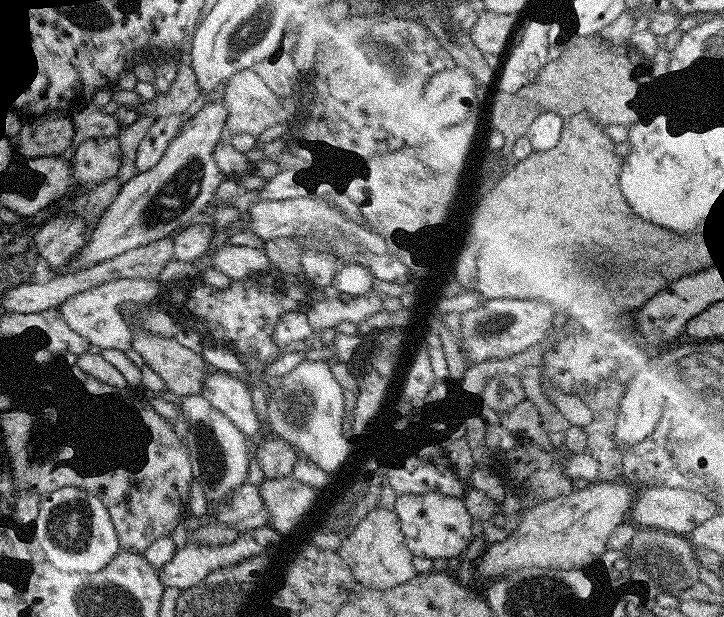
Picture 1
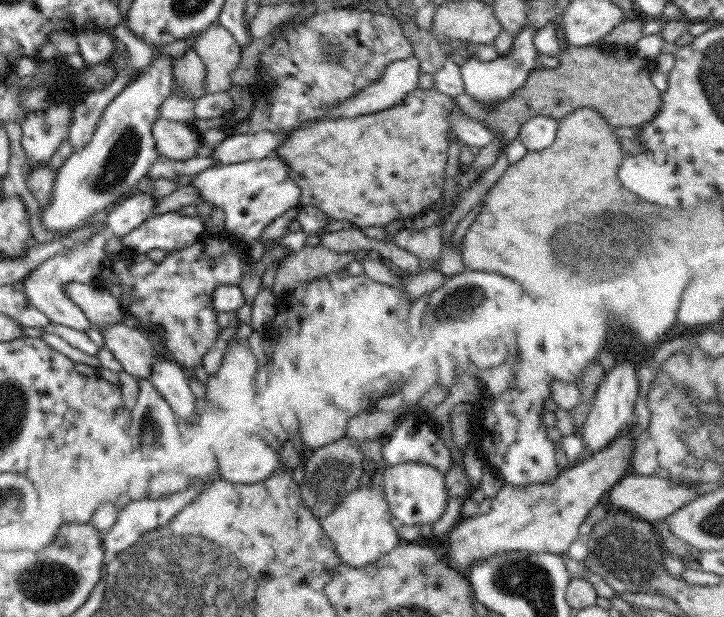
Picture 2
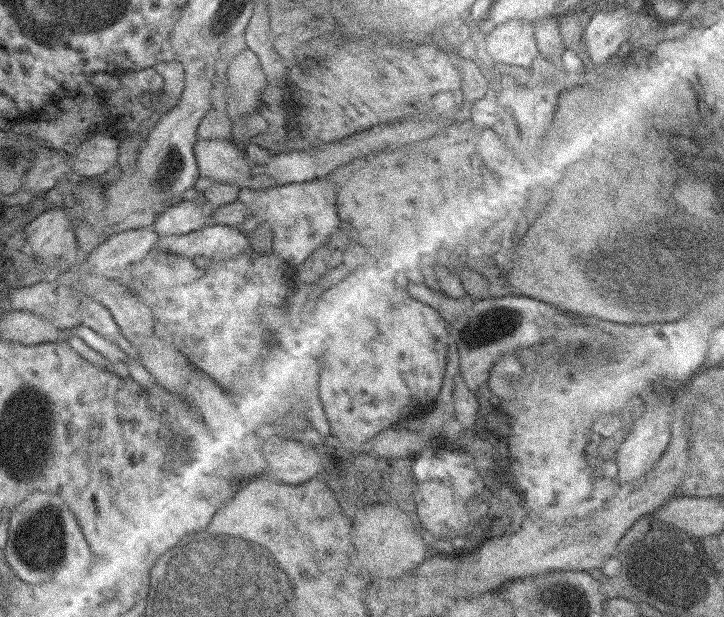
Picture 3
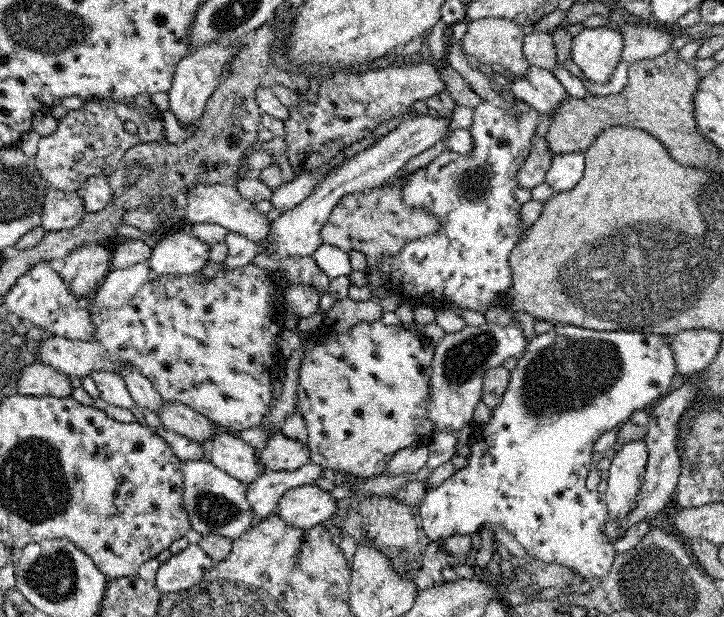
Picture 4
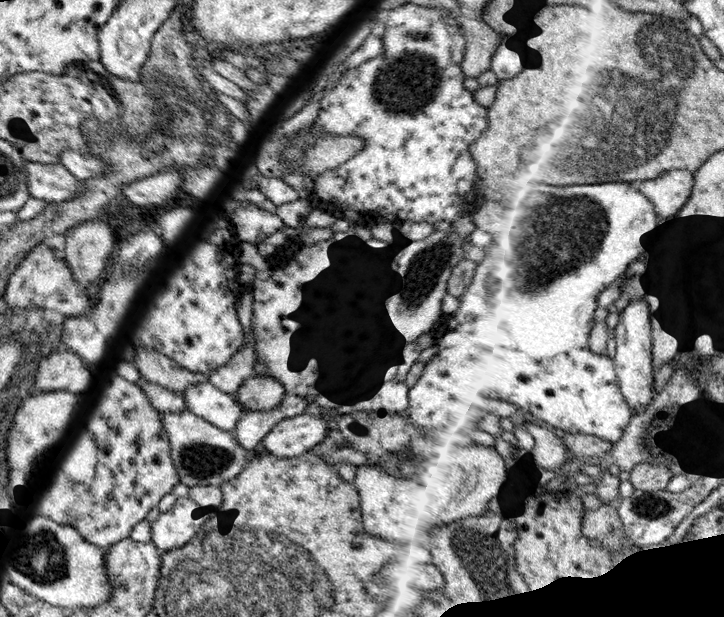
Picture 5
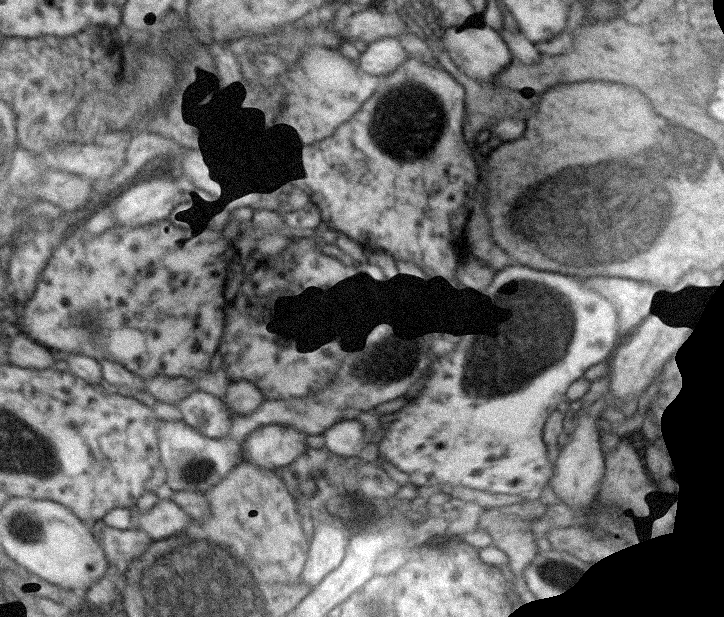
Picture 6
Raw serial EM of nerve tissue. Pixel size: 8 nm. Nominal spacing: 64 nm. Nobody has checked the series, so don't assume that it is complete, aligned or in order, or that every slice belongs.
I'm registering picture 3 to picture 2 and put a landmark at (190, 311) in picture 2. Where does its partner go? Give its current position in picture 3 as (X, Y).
(230, 322)

